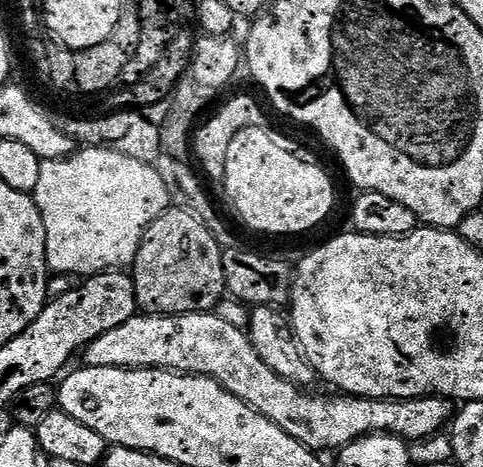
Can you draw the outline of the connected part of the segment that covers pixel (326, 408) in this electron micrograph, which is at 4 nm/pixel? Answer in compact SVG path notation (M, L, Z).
M215 311L191 312L185 316L149 316L138 314L130 318L118 330L110 330L102 334L94 342L90 342L82 353L83 363L89 368L166 368L173 372L186 372L194 376L208 376L217 380L234 398L246 402L258 414L270 418L274 426L286 430L290 438L302 442L307 448L345 448L363 436L373 436L378 432L389 432L392 436L400 436L409 442L427 440L437 435L440 428L449 423L454 416L454 408L443 396L419 396L414 400L371 400L365 396L332 394L336 396L311 396L311 391L301 385L291 384L286 378L274 374L262 358L258 358L258 350L250 342L247 331L232 326L216 316Z

